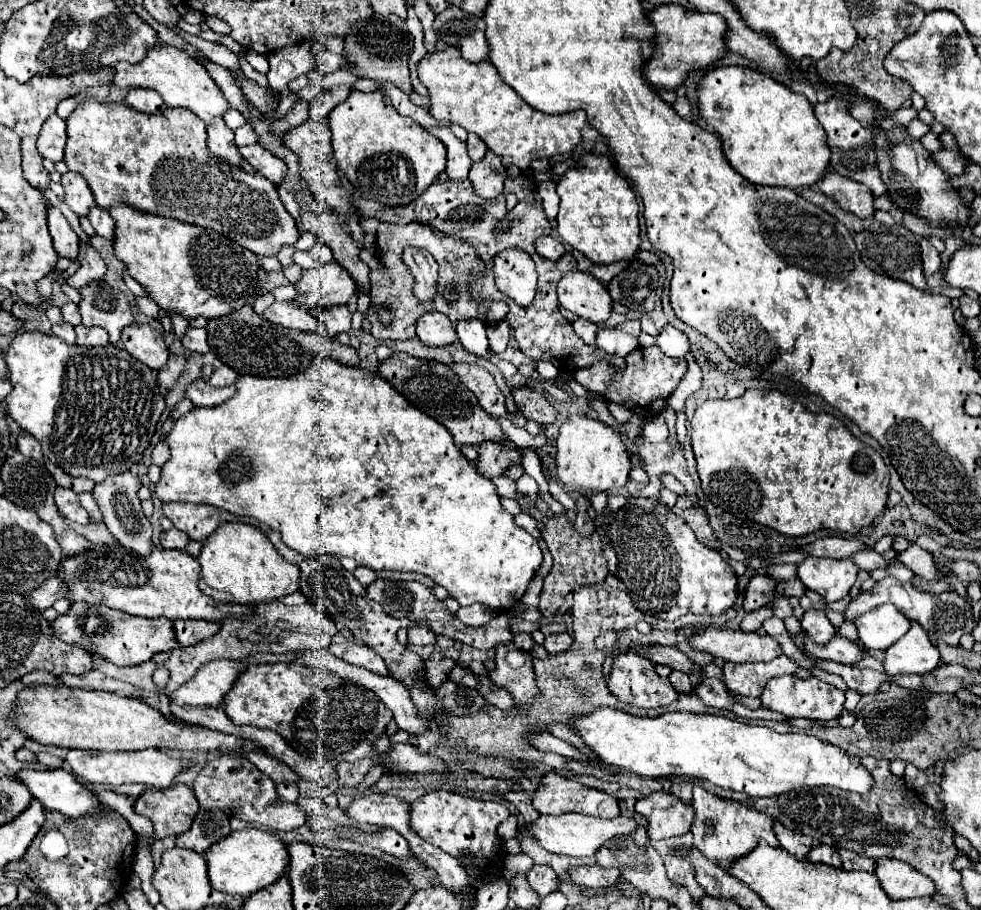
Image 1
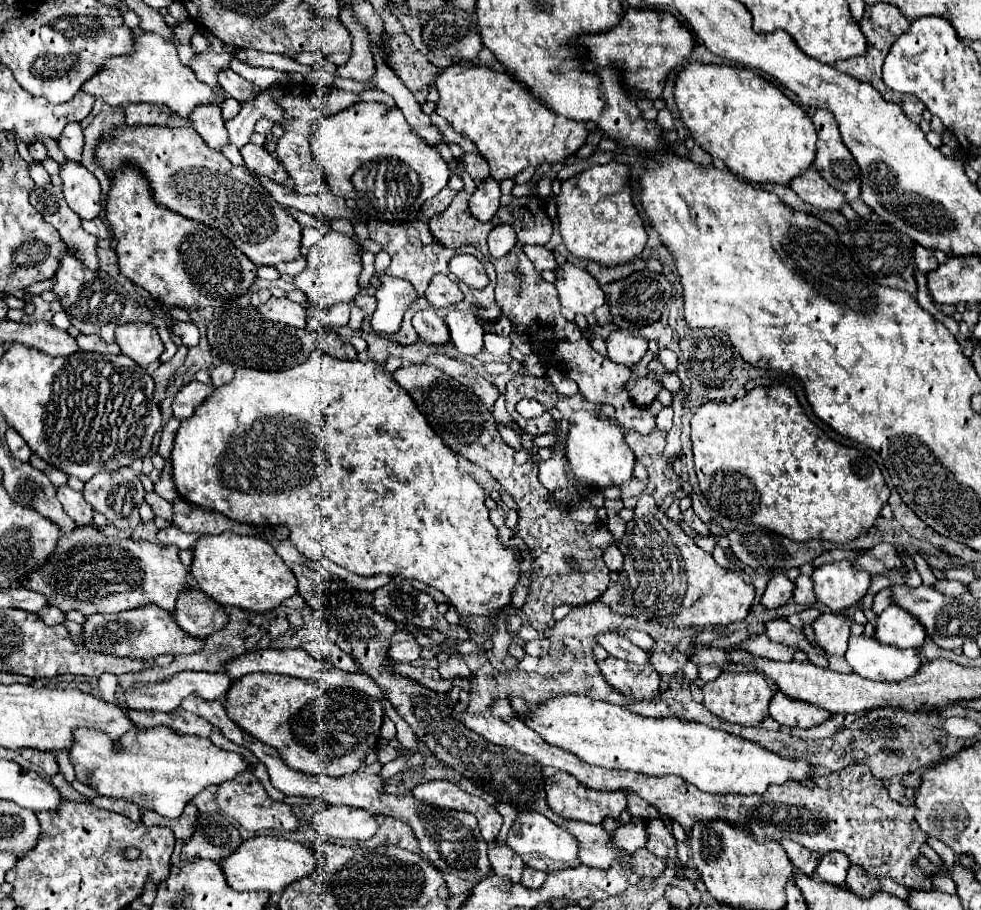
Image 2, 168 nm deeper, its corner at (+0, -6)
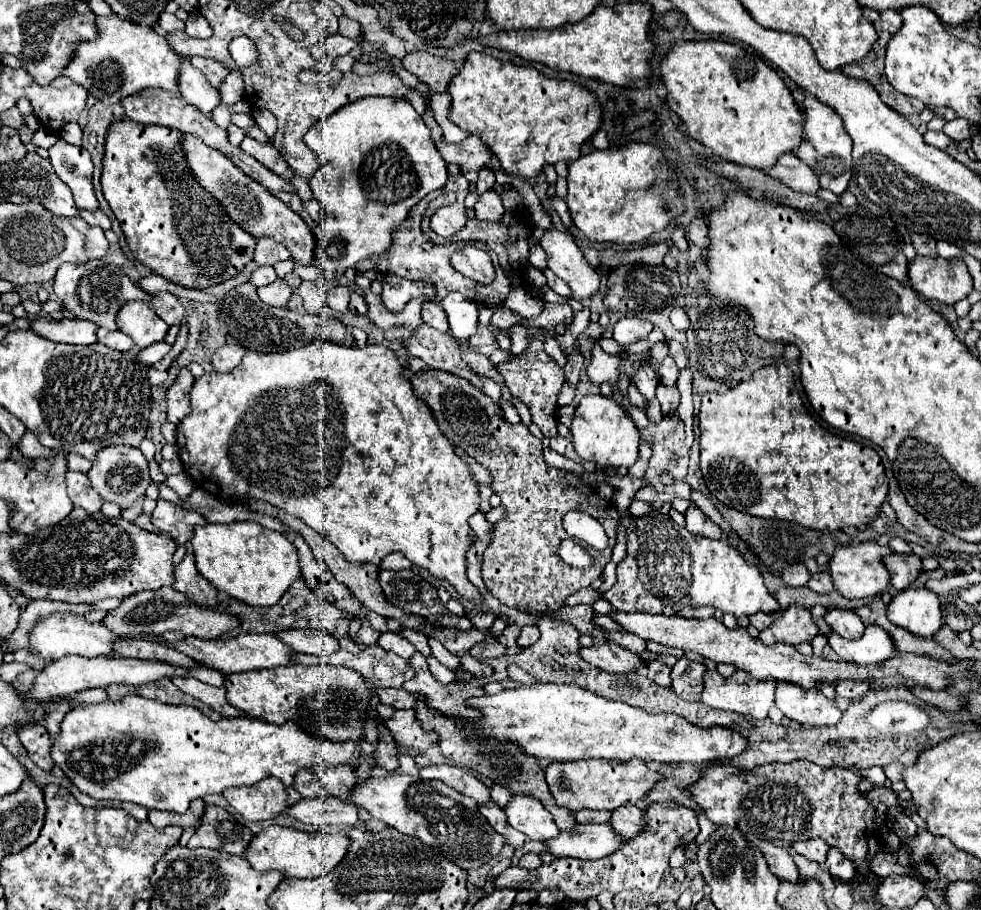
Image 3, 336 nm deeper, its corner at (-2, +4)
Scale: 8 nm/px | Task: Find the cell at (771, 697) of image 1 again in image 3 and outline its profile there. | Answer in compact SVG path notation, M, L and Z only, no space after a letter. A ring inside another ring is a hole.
M776 683L776 707L788 717L808 725L836 725L842 711L834 701L816 691L804 691L794 683Z

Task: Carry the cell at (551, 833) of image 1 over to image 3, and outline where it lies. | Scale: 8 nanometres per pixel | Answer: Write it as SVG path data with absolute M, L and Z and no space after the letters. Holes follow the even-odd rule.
M512 795L506 805L508 823L532 841L548 841L560 831L544 805L530 795Z

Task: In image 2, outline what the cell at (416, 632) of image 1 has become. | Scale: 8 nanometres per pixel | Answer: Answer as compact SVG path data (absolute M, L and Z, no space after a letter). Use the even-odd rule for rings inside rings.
M416 639L390 645L390 651L388 651L390 659L394 659L398 663L412 663L412 661L420 659L420 653L422 653L422 645Z

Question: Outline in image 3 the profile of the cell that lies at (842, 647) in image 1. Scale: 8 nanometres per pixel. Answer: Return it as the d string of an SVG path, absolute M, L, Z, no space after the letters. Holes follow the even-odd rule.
M754 613L754 615L750 615L750 617L748 617L748 621L750 621L750 625L752 625L752 627L756 627L758 631L762 631L764 627L768 627L768 625L774 621L774 615Z

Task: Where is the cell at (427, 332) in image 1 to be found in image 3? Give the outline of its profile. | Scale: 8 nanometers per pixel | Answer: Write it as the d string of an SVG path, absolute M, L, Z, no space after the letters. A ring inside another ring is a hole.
M424 301L422 305L422 321L434 329L438 329L440 333L448 333L448 321L446 321L446 315L444 315L444 309L434 303L434 301Z

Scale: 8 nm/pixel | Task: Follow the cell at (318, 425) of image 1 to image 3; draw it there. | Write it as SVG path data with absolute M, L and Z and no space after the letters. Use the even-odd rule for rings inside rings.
M312 341L306 347L282 351L282 353L256 353L248 351L242 359L242 363L228 371L228 373L206 373L198 377L190 391L190 415L184 417L178 423L176 429L176 445L178 455L184 463L184 469L194 479L196 487L208 491L210 495L216 495L222 501L236 503L240 499L262 499L278 509L288 511L290 515L296 515L306 525L328 537L350 563L374 563L380 565L380 561L400 551L404 553L414 565L428 569L434 577L446 579L452 587L456 587L460 599L470 601L476 609L488 609L476 591L476 587L466 577L466 551L472 543L470 539L470 525L468 519L478 511L480 497L478 497L478 483L470 475L466 463L454 453L454 447L448 443L448 439L442 435L442 431L436 427L436 421L432 417L432 411L426 407L424 401L418 401L418 397L412 391L412 383L404 375L404 365L398 361L394 351L390 351L384 345L366 345L362 349L352 349L344 345L336 345L330 341Z

